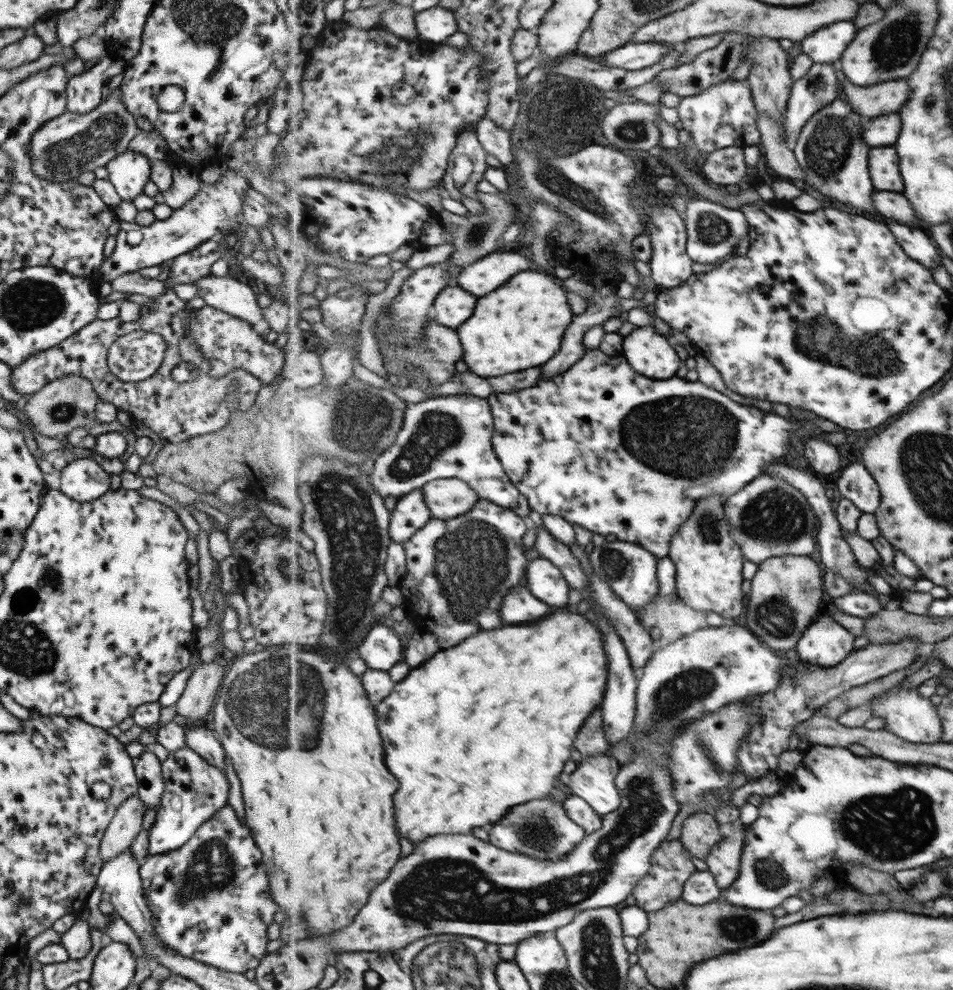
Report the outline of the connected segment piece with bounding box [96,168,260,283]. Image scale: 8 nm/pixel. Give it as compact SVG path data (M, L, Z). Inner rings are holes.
M228 168L212 185L201 183L190 200L186 200L179 208L172 209L166 220L155 220L148 226L118 220L119 232L115 236L115 246L111 255L104 258L96 275L100 281L110 283L121 274L138 272L140 269L152 266L159 267L207 240L218 238L223 229L232 228L238 219L241 221L244 192L258 184L260 182L254 178L246 177L241 172ZM131 230L141 233L141 241L135 246L129 246L125 240L127 232Z

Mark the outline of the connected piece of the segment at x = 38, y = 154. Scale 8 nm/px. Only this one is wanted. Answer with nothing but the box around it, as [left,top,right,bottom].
[28,87,138,183]

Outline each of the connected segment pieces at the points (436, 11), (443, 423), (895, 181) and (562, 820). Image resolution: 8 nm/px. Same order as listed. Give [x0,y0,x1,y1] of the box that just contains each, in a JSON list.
[[416,5,459,43],[372,394,532,518],[869,146,906,193],[490,795,587,862]]

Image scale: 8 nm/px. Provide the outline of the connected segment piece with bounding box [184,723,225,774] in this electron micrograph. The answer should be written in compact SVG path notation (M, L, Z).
M206 724L200 726L187 726L185 730L185 745L193 752L196 752L209 766L215 766L225 774L225 754Z

